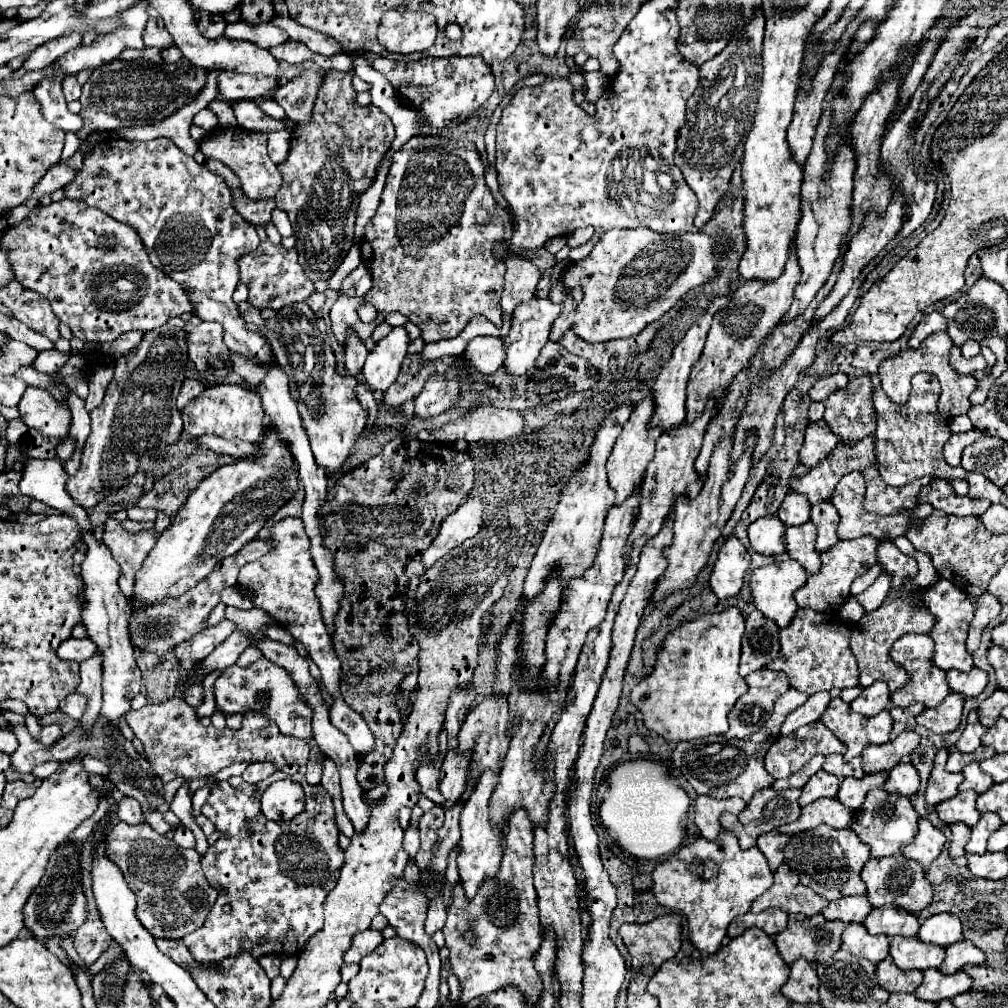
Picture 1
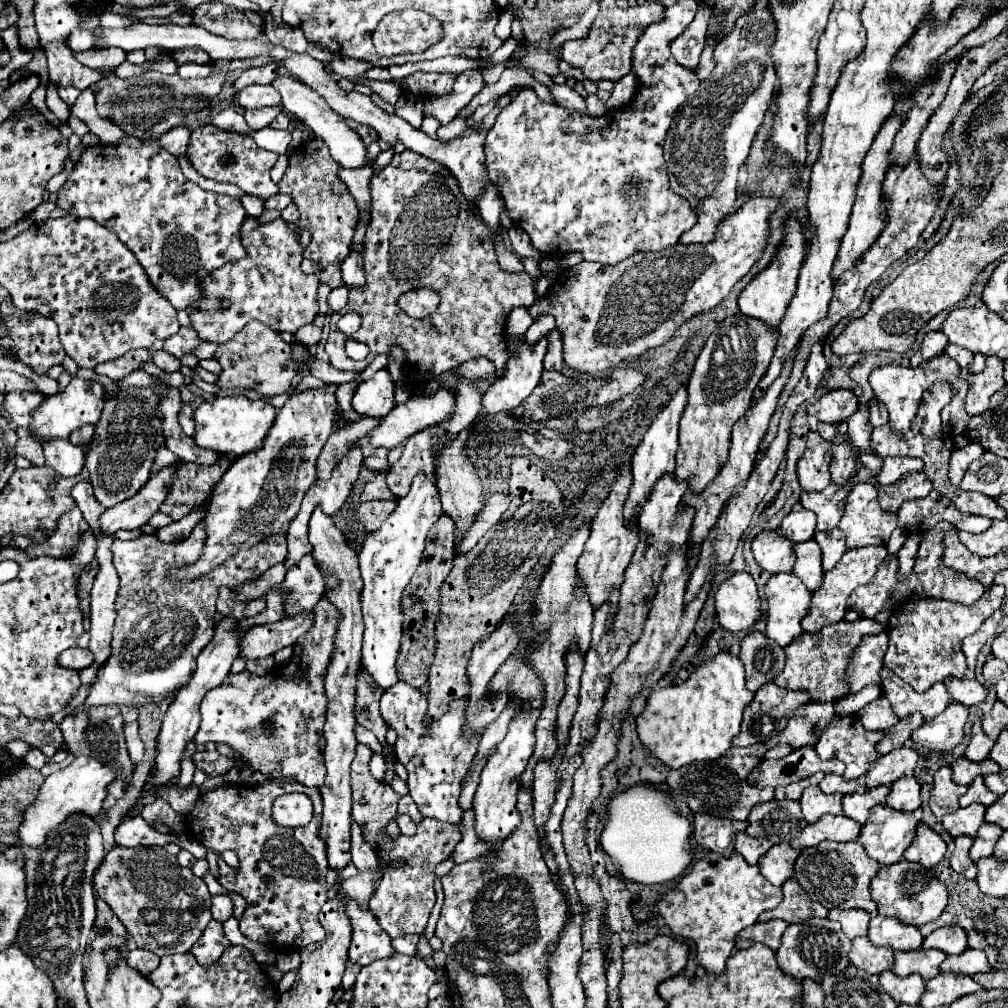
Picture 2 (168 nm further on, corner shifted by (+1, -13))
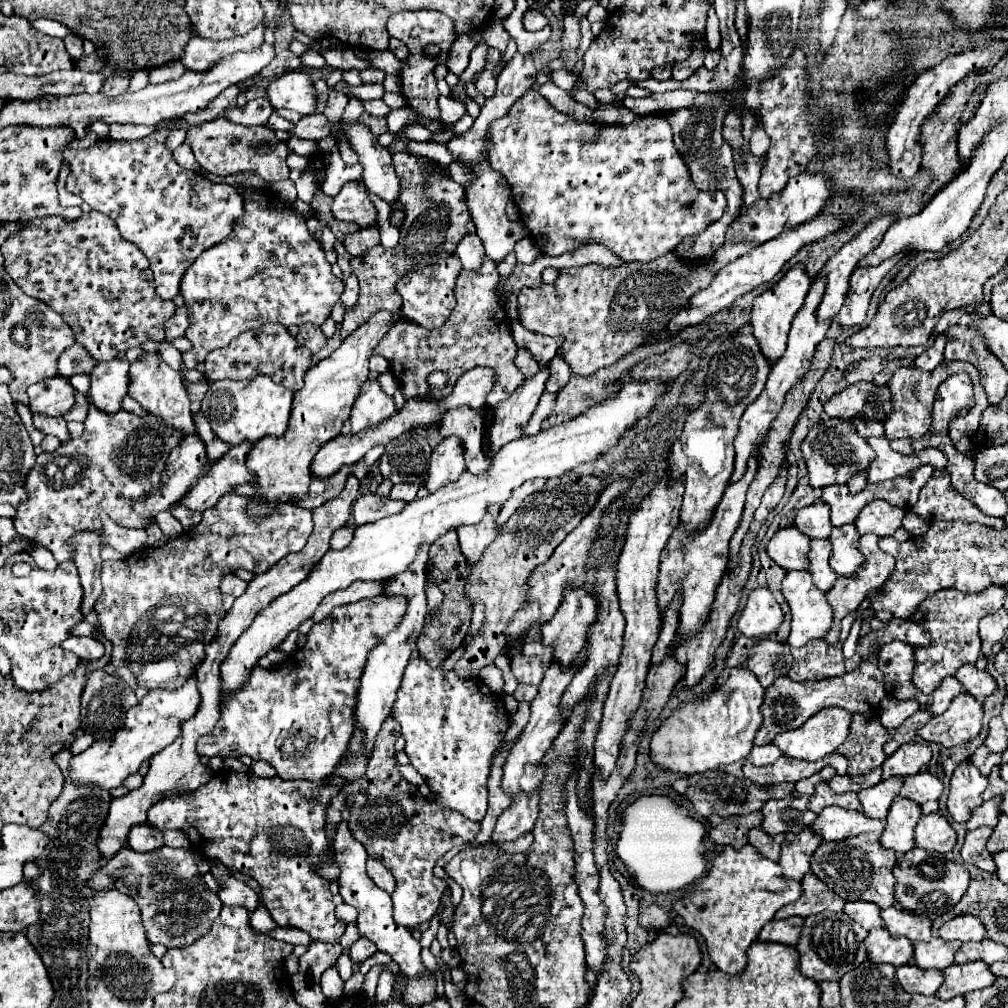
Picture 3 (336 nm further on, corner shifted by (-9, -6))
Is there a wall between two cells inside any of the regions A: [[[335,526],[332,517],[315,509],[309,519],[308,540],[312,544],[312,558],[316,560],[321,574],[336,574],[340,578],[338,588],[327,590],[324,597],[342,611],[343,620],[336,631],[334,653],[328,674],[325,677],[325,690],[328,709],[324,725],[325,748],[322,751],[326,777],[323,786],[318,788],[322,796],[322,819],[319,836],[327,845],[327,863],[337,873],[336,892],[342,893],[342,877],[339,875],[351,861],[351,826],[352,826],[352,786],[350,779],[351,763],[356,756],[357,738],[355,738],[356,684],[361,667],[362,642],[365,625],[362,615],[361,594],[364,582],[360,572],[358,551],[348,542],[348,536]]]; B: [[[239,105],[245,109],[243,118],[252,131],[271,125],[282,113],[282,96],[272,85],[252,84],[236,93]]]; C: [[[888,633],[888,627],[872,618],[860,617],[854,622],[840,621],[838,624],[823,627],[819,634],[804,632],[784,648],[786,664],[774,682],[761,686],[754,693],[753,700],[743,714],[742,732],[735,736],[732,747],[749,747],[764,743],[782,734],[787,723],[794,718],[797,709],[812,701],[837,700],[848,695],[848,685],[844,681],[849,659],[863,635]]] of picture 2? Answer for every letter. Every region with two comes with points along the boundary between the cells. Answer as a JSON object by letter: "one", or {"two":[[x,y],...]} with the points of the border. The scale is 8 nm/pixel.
{"A":"one","B":{"two":[[281,107],[266,106],[264,108],[245,109]]},"C":{"two":[[773,682],[788,689],[802,689],[812,700]]}}

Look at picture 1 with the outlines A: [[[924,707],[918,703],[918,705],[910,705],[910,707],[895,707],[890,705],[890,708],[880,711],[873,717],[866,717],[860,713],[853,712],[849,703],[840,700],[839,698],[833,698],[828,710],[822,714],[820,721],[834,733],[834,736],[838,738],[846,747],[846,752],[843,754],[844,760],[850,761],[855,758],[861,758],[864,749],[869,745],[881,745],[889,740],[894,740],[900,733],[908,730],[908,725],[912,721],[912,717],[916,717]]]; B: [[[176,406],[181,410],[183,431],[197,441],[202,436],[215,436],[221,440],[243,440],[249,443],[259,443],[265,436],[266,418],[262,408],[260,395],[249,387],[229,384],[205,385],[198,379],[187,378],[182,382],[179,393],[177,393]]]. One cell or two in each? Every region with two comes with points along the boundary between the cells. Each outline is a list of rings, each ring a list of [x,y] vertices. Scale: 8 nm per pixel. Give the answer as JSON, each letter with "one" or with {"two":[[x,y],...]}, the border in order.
{"A":{"two":[[889,708],[888,712],[892,719],[892,727],[889,732],[890,739]]},"B":{"two":[[206,385],[193,398],[182,410]]}}

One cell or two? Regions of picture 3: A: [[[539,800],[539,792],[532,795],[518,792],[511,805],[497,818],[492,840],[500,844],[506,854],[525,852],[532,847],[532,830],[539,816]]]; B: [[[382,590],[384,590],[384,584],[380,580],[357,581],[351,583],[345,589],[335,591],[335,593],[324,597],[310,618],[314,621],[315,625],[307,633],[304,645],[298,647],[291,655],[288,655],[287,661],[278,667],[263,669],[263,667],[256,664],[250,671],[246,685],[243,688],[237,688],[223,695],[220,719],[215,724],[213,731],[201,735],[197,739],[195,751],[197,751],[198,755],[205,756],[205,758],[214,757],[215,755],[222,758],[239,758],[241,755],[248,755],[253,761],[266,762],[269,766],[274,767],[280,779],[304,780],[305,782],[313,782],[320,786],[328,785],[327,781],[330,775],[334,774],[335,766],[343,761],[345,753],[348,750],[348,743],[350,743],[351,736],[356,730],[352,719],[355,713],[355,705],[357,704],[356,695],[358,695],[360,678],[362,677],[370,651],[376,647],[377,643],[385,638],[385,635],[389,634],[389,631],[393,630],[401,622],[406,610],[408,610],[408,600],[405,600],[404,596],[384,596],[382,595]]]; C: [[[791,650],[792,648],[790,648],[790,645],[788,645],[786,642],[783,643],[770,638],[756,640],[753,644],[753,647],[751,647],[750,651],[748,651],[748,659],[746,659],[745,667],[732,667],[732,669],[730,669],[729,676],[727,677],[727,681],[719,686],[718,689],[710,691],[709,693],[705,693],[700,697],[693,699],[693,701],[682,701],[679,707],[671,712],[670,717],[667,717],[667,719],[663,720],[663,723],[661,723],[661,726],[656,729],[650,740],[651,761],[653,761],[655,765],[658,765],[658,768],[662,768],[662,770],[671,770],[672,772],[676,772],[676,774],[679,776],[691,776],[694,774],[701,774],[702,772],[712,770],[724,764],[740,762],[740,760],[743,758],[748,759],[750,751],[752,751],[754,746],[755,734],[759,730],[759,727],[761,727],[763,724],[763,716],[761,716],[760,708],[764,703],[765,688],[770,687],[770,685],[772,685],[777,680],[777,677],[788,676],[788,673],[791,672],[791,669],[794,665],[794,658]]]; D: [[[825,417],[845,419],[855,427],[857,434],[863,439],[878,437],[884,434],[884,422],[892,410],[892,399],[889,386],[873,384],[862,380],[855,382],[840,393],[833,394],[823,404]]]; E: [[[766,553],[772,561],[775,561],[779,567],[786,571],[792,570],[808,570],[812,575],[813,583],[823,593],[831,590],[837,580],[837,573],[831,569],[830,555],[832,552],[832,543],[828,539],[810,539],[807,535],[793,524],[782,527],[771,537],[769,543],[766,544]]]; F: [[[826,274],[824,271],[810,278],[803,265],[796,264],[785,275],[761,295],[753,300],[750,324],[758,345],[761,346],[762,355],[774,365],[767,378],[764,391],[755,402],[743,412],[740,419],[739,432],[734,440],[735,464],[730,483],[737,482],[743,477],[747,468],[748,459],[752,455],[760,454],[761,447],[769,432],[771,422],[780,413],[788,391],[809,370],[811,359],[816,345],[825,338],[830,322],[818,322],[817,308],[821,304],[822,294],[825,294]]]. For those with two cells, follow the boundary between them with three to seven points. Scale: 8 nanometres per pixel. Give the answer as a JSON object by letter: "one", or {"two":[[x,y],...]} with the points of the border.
{"A":{"two":[[531,832],[525,832],[517,838],[500,844]]},"B":{"two":[[381,594],[376,597],[362,598],[336,606],[327,616],[315,624]]},"C":{"two":[[744,667],[756,677],[757,681],[764,688]]},"D":{"two":[[848,420],[851,417],[860,417],[878,419],[883,422]]},"E":{"two":[[810,539],[807,554],[808,569]]},"F":{"two":[[812,278],[804,300],[790,322],[785,348],[774,364]]}}

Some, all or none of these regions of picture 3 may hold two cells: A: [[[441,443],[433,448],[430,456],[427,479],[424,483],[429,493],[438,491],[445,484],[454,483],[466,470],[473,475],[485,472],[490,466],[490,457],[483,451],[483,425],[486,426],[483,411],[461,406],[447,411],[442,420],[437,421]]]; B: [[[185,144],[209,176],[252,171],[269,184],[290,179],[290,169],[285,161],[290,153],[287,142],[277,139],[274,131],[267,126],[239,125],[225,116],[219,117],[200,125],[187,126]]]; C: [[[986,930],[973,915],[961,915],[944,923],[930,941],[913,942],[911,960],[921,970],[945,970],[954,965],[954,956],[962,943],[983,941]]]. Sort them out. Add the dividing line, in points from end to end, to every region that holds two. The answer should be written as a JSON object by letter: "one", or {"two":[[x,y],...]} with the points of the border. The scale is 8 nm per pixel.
{"A":{"two":[[442,439],[445,437],[455,437],[459,441],[466,469]]},"B":"one","C":{"two":[[934,934],[946,940],[958,939],[962,942]]}}

